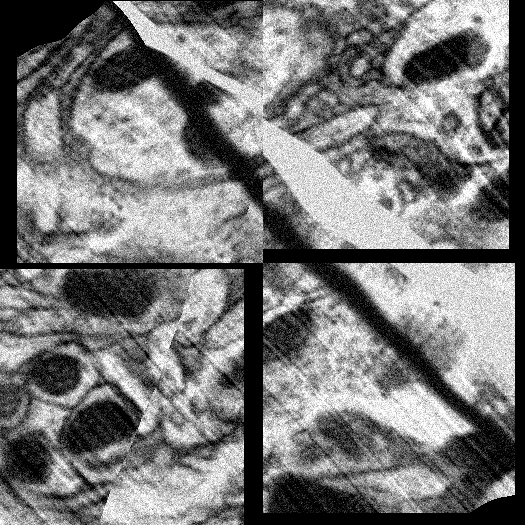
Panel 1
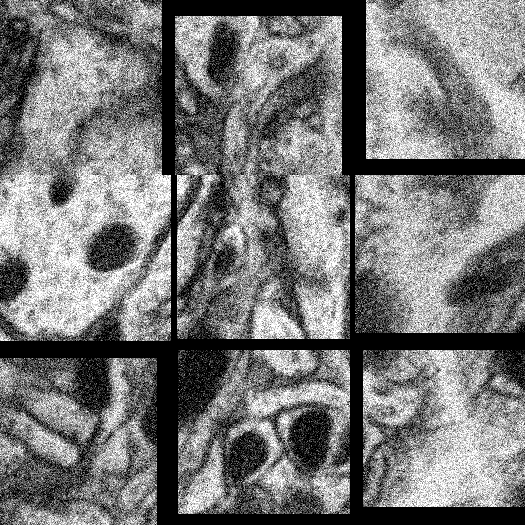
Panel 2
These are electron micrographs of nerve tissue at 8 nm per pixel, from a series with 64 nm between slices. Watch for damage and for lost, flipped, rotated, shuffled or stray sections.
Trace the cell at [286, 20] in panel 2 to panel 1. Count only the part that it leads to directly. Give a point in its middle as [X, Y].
[490, 110]

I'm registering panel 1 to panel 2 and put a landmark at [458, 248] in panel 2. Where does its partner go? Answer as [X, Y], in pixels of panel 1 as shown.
[359, 392]

